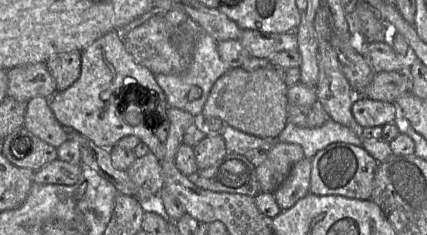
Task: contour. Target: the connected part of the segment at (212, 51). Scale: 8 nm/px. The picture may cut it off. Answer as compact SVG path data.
M202 32L195 45L192 63L185 73L180 75L155 74L157 83L166 94L168 107L181 109L195 117L201 117L213 85L230 69L220 57L218 43L210 34Z

